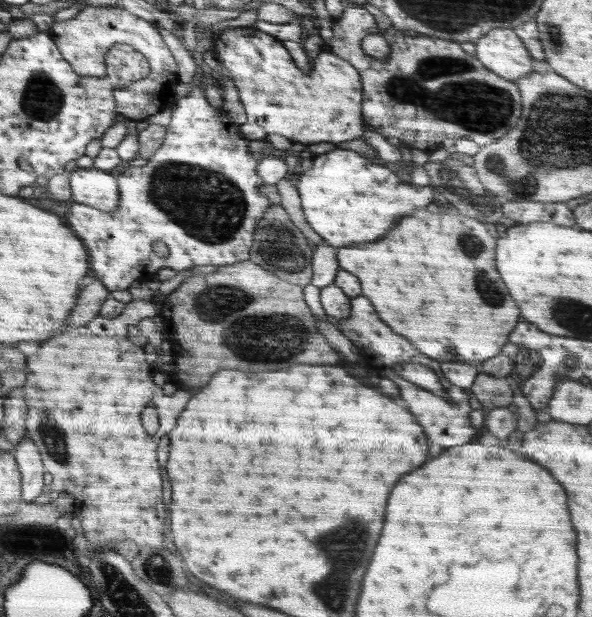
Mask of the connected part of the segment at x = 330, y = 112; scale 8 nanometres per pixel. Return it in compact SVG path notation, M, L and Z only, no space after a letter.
M245 26L225 28L212 36L212 52L219 64L218 77L229 78L237 87L239 99L247 115L247 123L258 124L267 135L278 134L291 142L300 142L312 147L316 142L352 141L366 135L366 124L362 116L362 98L365 95L362 88L361 73L344 57L337 53L323 50L311 62L311 74L303 74L291 60L285 46L277 37L259 30L257 27Z

